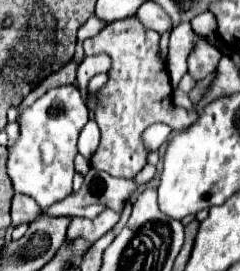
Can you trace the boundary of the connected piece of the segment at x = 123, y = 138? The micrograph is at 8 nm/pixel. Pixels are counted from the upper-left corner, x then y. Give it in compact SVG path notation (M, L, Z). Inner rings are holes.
M131 16L127 20L107 24L97 36L83 42L85 56L107 54L111 58L109 80L99 88L97 108L93 112L101 128L101 144L91 158L91 166L95 170L103 170L119 178L133 178L145 166L147 150L141 144L141 134L149 124L167 122L173 130L183 130L197 120L195 110L173 108L167 60L159 54L159 40L159 32L143 28L143 24Z

